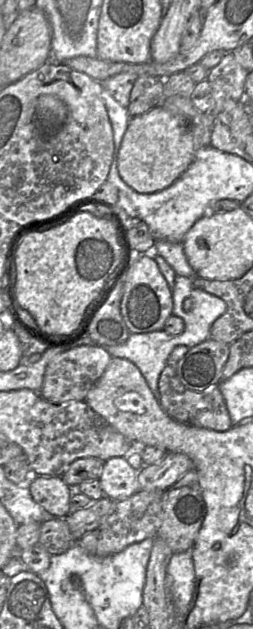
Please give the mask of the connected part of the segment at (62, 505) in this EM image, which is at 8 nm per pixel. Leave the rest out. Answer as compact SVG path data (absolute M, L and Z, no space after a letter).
M32 475L28 488L34 501L54 517L65 518L70 513L74 489L61 476Z

